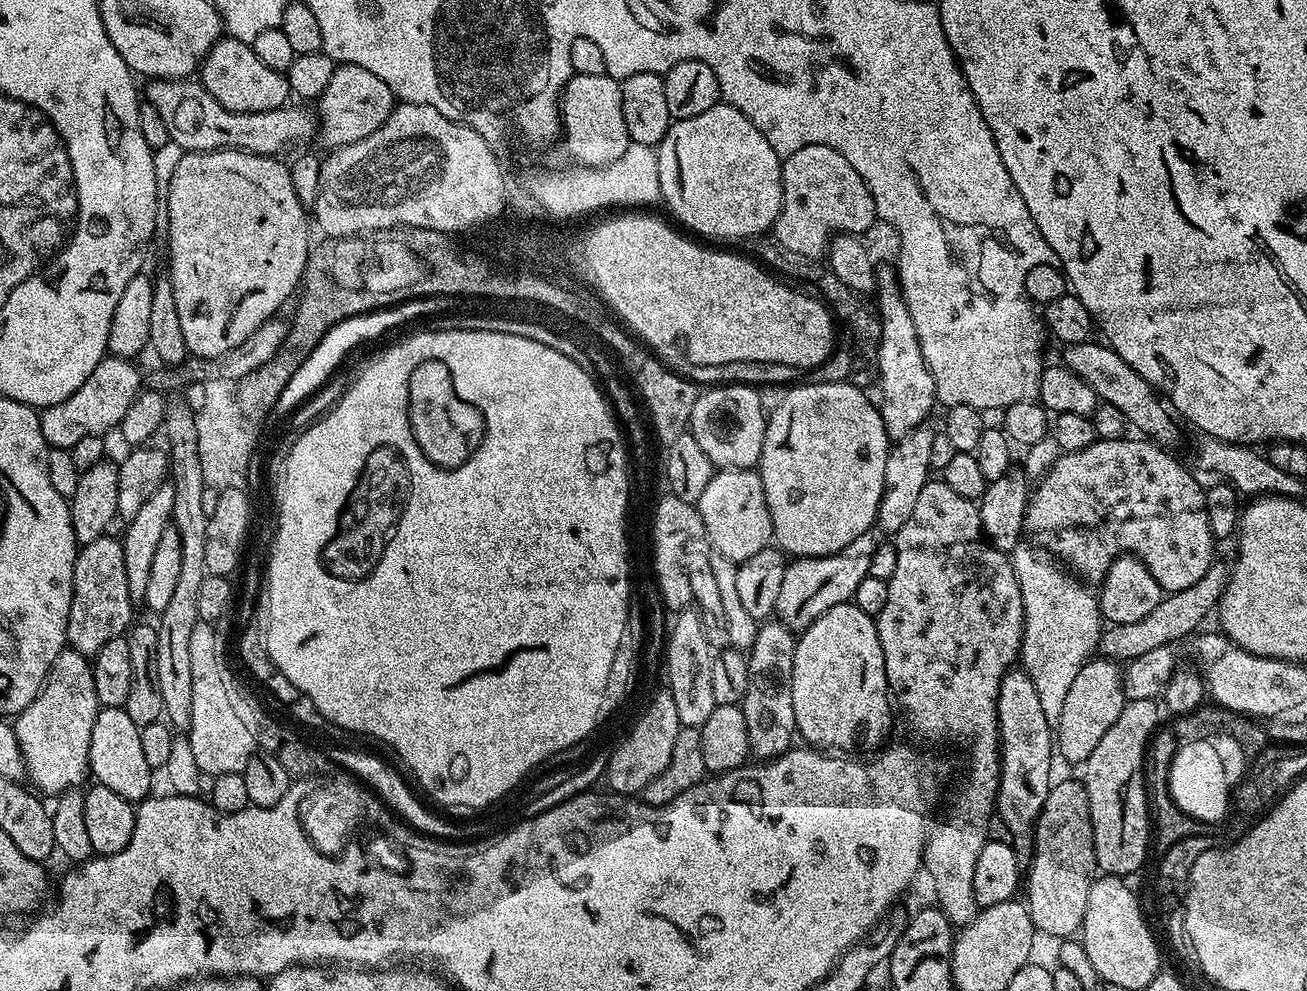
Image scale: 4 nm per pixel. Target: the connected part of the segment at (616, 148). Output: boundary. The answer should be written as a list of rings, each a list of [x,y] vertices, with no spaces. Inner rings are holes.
[[[607,74],[573,75],[560,97],[562,141],[577,165],[585,168],[606,168],[629,146],[626,118],[622,118],[620,81]]]

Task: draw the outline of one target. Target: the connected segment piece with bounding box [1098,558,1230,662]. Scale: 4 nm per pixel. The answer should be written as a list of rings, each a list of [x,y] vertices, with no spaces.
[[[1220,558],[1213,559],[1212,565],[1206,570],[1204,577],[1198,582],[1194,582],[1194,586],[1186,586],[1186,590],[1178,590],[1177,592],[1165,595],[1158,602],[1158,606],[1154,606],[1154,610],[1150,610],[1150,614],[1146,614],[1146,618],[1131,620],[1125,624],[1119,622],[1109,623],[1100,634],[1100,642],[1098,645],[1099,655],[1117,662],[1131,662],[1134,658],[1138,658],[1150,650],[1166,648],[1175,645],[1175,640],[1184,640],[1188,635],[1191,637],[1193,633],[1197,631],[1195,628],[1198,627],[1211,612],[1213,615],[1214,609],[1219,605],[1220,595],[1223,594],[1224,586],[1228,582],[1229,571],[1229,561],[1226,562],[1220,560]]]

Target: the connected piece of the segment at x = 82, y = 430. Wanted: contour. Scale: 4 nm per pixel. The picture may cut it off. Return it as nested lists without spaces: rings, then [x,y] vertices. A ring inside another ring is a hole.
[[[105,355],[98,366],[94,366],[94,374],[90,374],[90,378],[86,378],[86,382],[82,382],[82,386],[70,394],[70,398],[40,412],[42,438],[49,448],[71,450],[74,442],[82,438],[104,436],[111,428],[112,431],[119,429],[122,418],[126,418],[126,410],[130,410],[141,391],[141,369],[132,360]]]

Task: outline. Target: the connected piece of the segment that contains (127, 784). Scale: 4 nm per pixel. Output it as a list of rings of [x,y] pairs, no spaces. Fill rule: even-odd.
[[[101,708],[94,718],[94,730],[90,734],[90,776],[95,783],[122,794],[122,798],[133,802],[148,799],[152,788],[154,769],[146,766],[146,757],[142,755],[140,727],[122,708]]]

